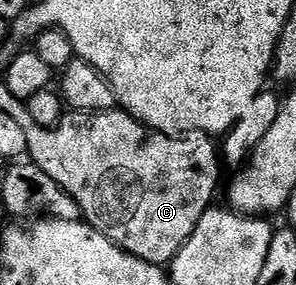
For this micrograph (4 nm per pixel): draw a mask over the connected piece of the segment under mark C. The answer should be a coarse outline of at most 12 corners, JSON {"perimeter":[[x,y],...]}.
{"perimeter":[[30,112],[27,157],[83,221],[167,267],[213,205],[207,134]]}

